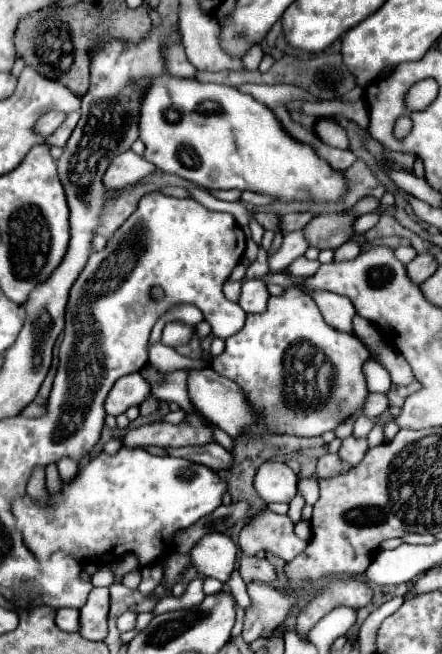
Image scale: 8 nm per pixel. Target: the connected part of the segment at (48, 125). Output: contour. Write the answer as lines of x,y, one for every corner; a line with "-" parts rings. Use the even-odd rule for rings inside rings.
49,111
49,113
45,113
43,117
39,117
39,121
35,123
33,131
35,131
37,135
41,135
43,139
47,139
47,137
51,137
53,131
63,123
63,119
65,119
65,113

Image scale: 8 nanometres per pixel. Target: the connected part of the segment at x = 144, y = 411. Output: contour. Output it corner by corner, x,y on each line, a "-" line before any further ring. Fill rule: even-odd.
149,395
147,401
143,401
143,405
139,405
139,411
141,411
141,415
149,417
149,415
153,415
153,413
159,411
159,405
161,405
161,401
155,399
153,395

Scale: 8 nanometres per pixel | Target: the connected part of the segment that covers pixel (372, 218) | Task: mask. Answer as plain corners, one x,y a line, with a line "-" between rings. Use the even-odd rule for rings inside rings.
375,211
373,213
368,213
365,215
362,215
361,217
357,218
355,221
353,228
355,231
355,234
363,235
373,227
377,225
379,222
380,215
378,211

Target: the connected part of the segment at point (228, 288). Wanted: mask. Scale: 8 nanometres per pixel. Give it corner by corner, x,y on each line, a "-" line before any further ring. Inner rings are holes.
227,281
223,286
225,296
233,303
239,301
239,293
241,293
241,281

